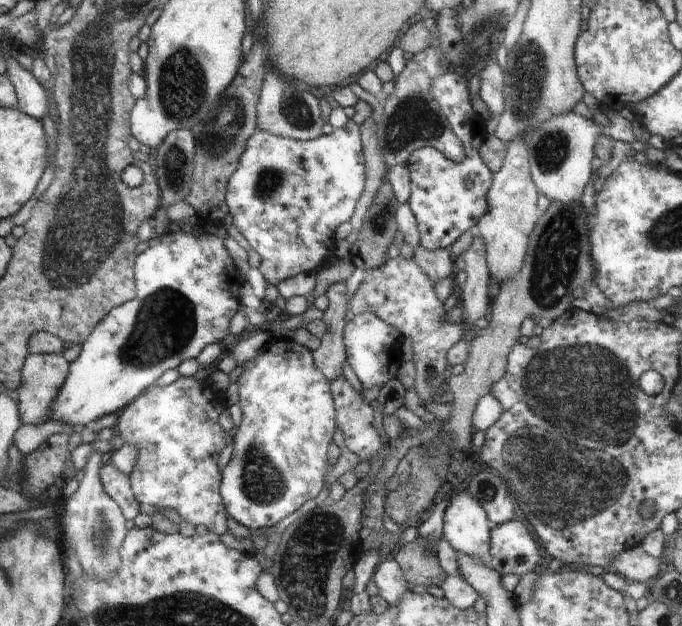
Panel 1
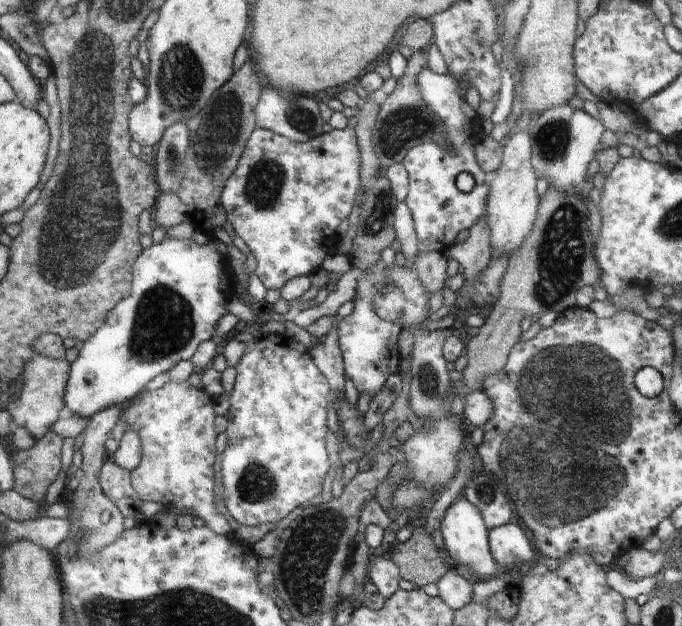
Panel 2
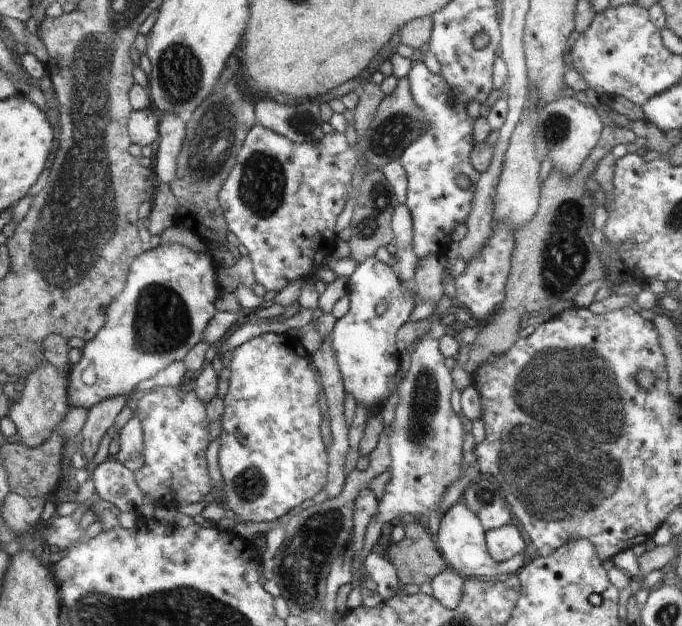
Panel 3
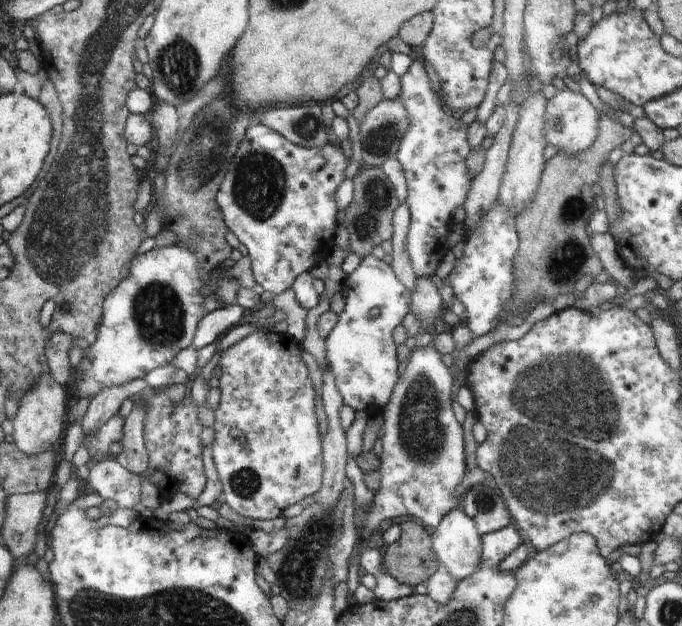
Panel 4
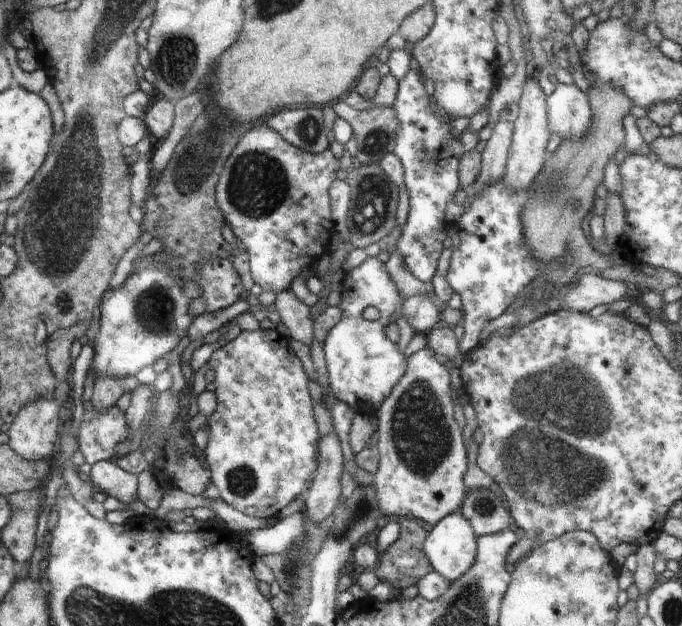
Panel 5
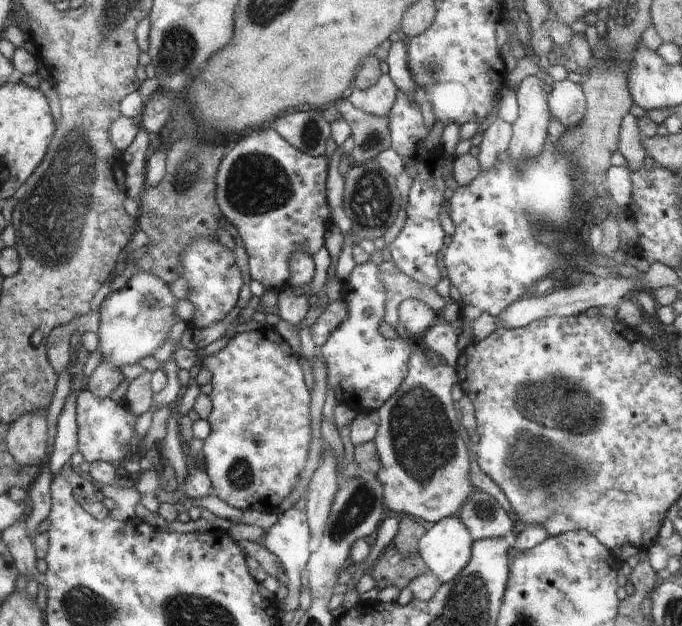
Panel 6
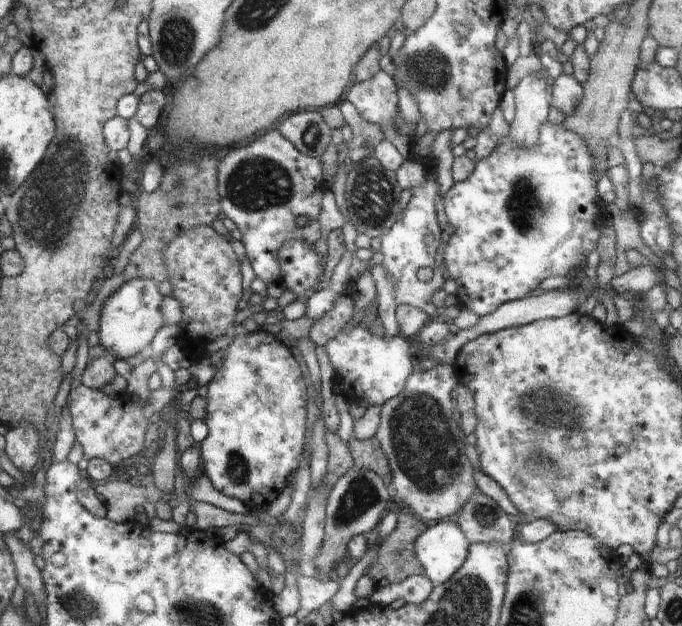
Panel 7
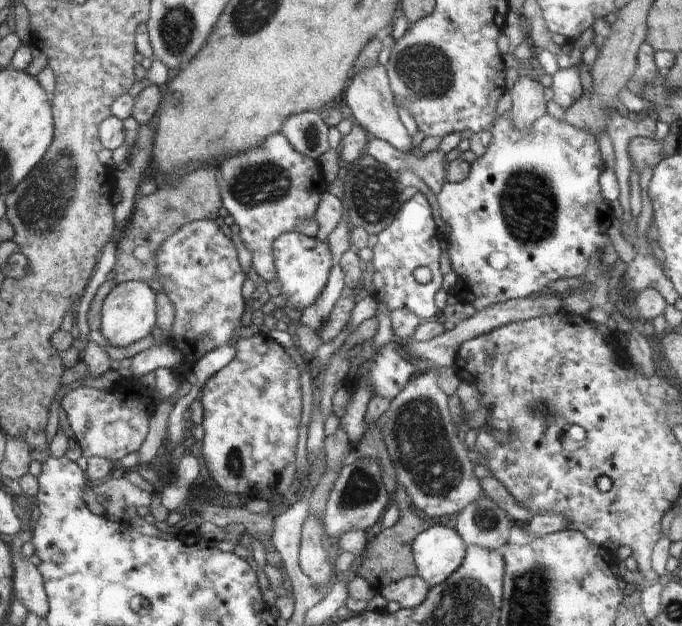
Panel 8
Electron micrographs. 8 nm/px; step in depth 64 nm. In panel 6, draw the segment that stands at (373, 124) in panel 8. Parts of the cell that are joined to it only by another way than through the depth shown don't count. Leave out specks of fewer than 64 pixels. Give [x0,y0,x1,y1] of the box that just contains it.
[348,74,397,118]

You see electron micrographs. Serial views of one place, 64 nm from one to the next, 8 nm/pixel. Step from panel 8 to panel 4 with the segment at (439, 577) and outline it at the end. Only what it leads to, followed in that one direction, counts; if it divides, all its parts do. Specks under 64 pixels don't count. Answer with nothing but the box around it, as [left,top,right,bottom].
[431,506,483,581]

